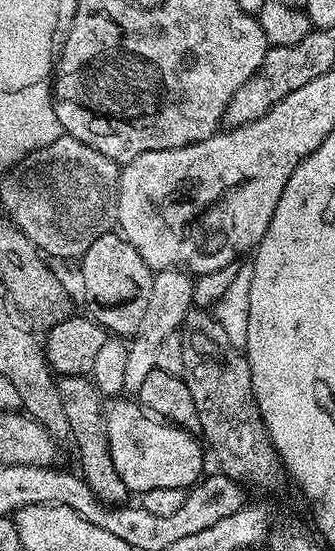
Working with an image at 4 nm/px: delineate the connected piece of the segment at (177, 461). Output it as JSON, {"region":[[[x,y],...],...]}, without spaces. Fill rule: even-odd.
{"region":[[[114,398],[114,400],[105,405],[104,417],[106,419],[106,433],[108,434],[108,446],[110,447],[110,453],[112,454],[112,462],[116,462],[116,474],[120,474],[120,478],[124,478],[124,486],[128,486],[128,490],[132,494],[141,494],[148,490],[157,490],[163,486],[176,486],[177,488],[189,489],[191,486],[198,483],[204,475],[204,469],[202,469],[202,452],[204,456],[204,448],[200,443],[197,435],[191,434],[187,429],[177,427],[153,414],[147,409],[143,408],[141,403],[135,402],[133,399],[130,400],[118,400],[122,398]]]}

